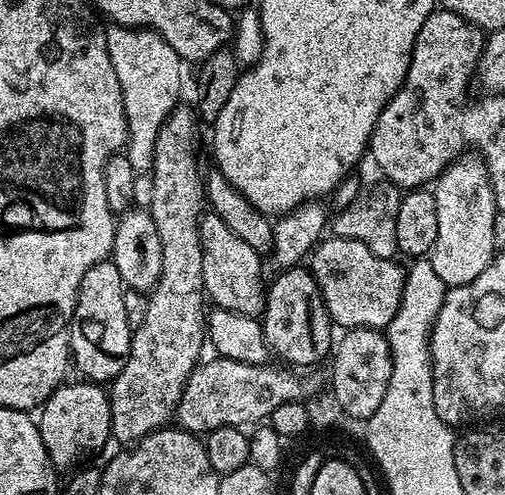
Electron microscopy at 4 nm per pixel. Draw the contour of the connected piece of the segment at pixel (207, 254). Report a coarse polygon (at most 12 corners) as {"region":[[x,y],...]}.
{"region":[[212,210],[199,219],[210,303],[258,317],[261,254]]}

